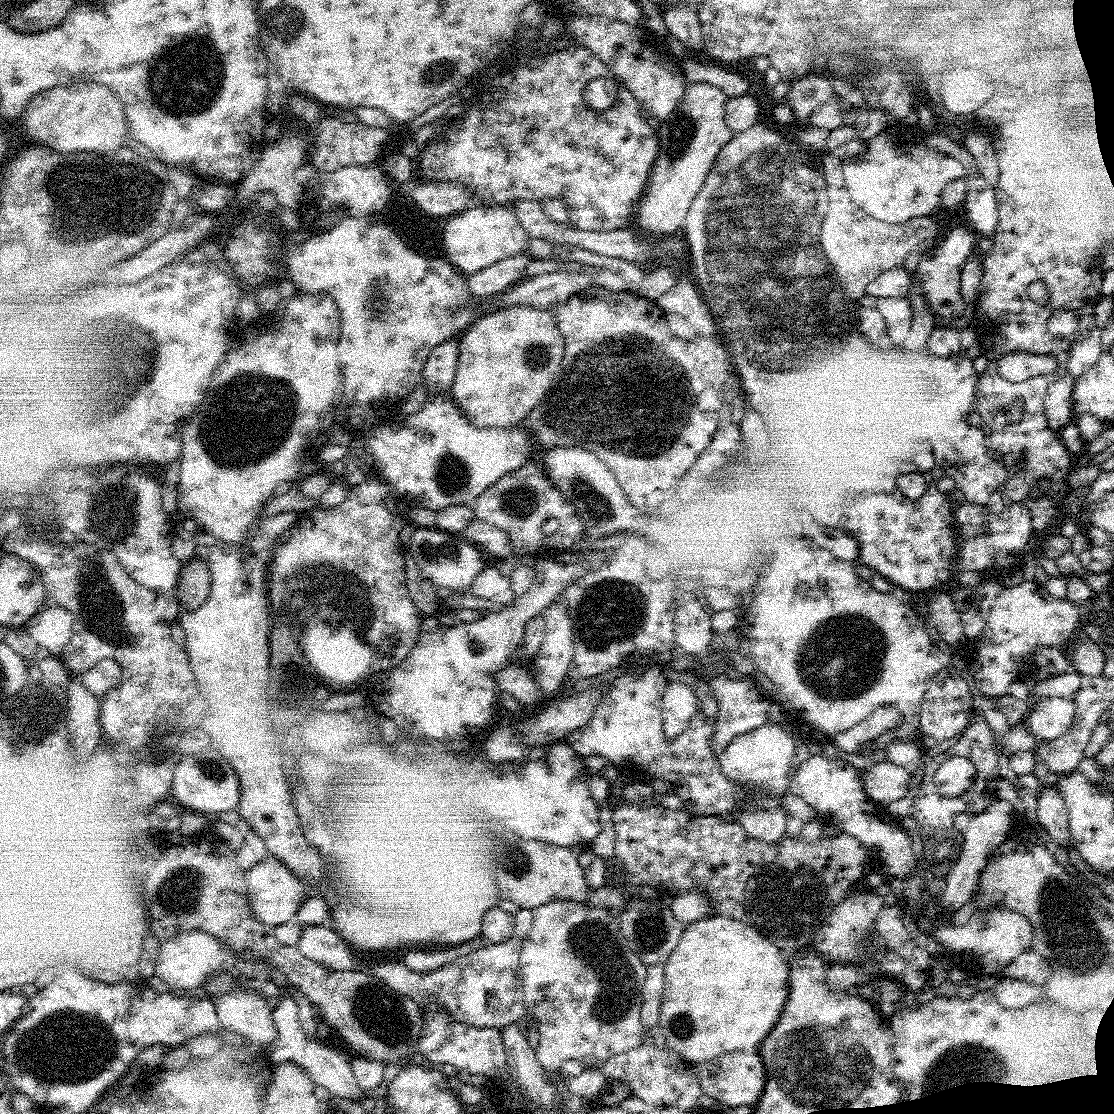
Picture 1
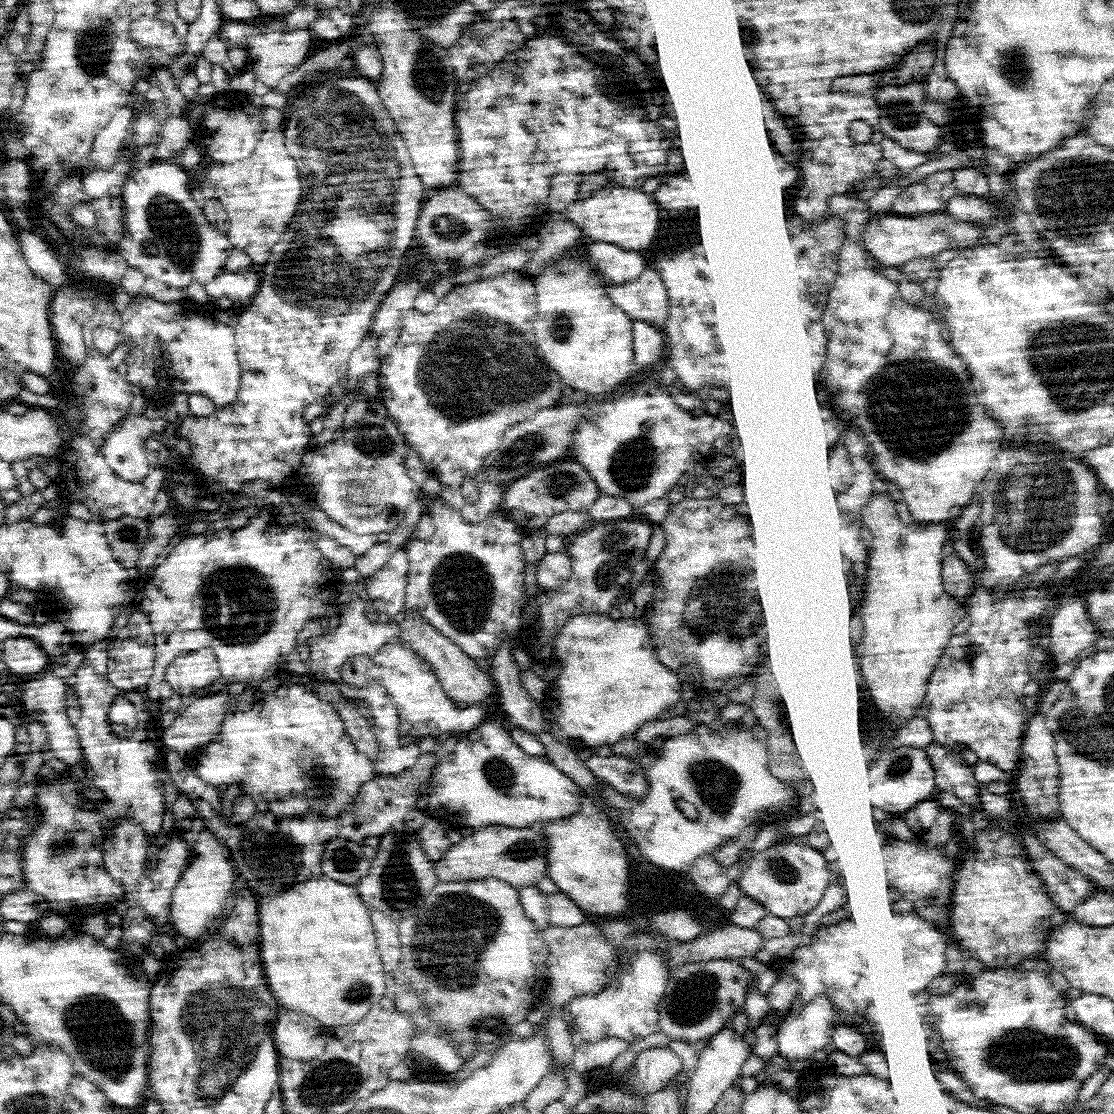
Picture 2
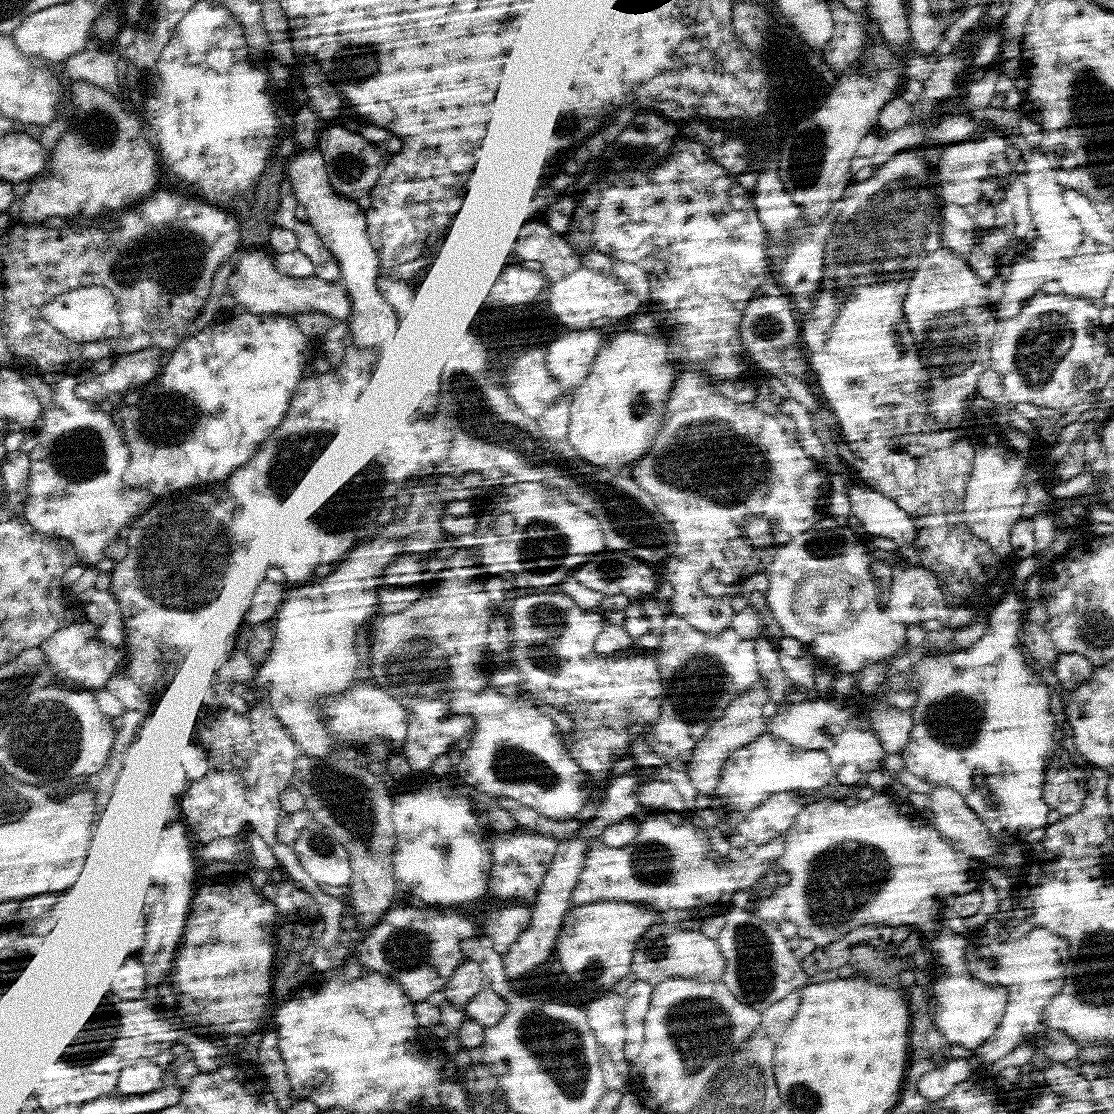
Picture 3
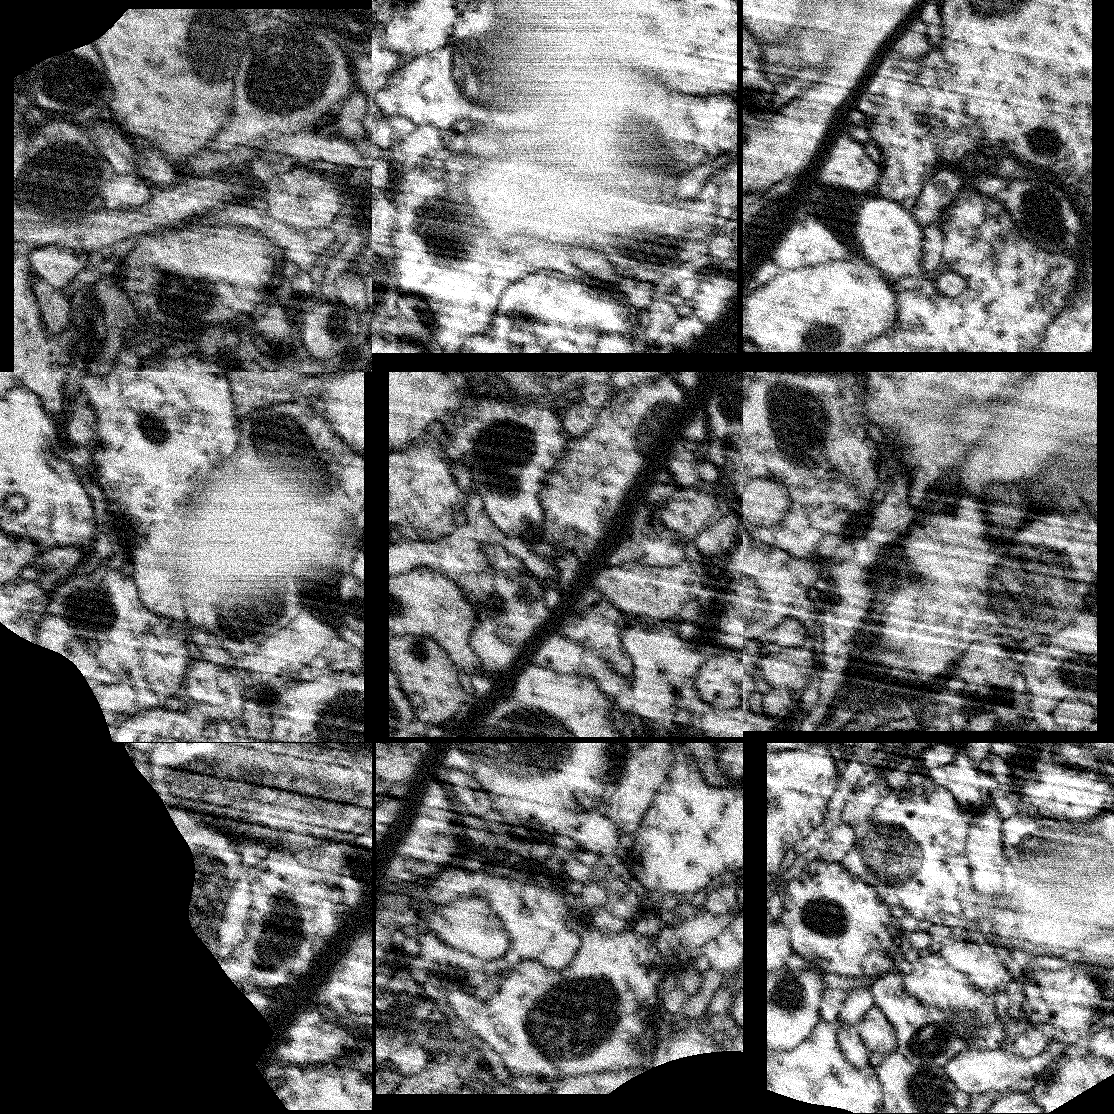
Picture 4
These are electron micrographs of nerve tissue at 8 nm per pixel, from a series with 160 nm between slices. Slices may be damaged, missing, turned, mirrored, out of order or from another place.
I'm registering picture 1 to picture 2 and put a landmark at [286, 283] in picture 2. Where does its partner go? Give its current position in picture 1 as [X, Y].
[828, 329]

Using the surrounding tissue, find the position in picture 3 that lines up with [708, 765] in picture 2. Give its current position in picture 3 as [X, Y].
[445, 839]

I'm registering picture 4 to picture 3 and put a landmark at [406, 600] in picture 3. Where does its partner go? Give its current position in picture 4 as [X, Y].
[578, 267]

